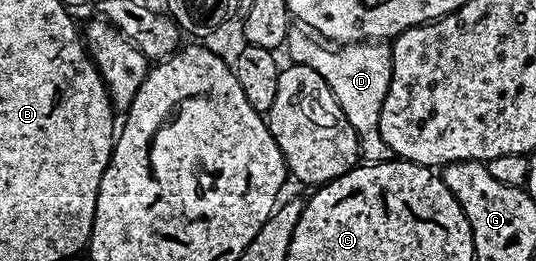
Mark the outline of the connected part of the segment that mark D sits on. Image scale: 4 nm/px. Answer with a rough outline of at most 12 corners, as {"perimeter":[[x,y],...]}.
{"perimeter":[[292,27],[284,53],[336,95],[366,163],[391,160],[380,107],[390,45],[317,41]]}

